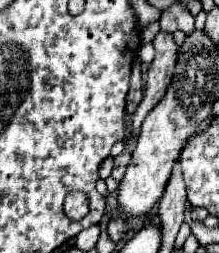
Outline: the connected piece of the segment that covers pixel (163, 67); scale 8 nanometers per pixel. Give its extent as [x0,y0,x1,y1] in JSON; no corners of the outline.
[129,31,177,137]

